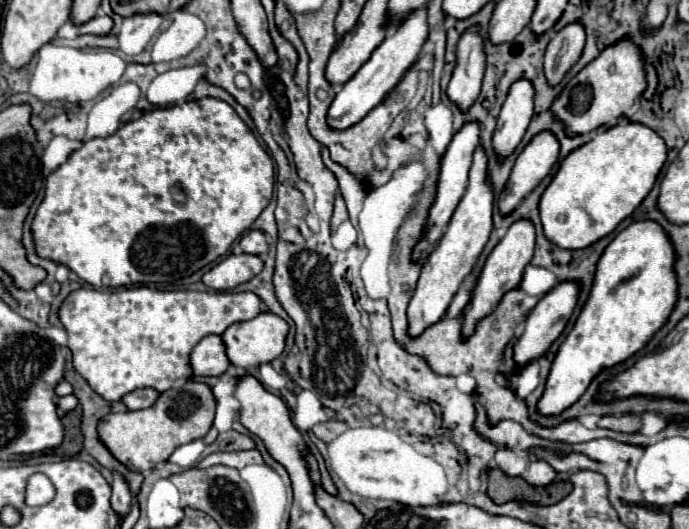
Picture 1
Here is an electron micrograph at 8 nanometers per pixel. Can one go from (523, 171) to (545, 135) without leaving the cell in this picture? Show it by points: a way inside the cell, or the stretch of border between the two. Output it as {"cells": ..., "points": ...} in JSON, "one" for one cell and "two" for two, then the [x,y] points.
{"cells":"one","points":[[536,154]]}

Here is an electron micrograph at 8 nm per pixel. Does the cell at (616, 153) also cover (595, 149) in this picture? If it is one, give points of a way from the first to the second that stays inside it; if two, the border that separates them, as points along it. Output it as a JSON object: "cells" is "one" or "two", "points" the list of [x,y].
{"cells":"one","points":[[604,157]]}

